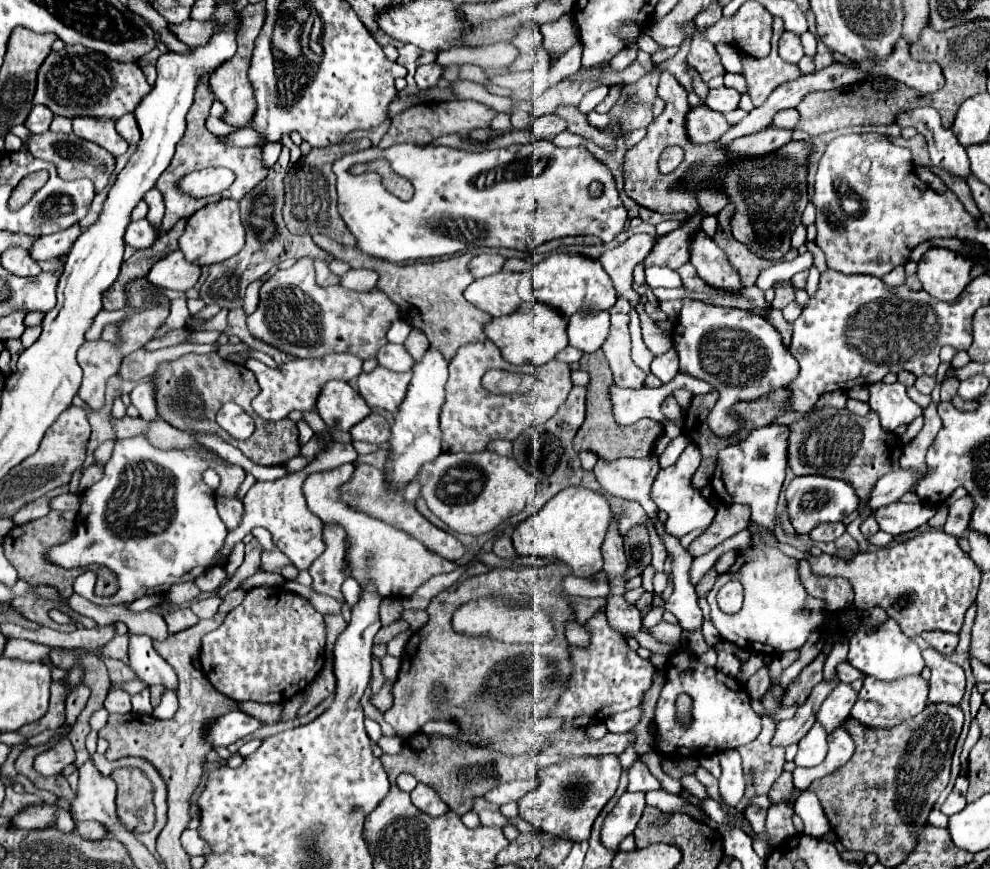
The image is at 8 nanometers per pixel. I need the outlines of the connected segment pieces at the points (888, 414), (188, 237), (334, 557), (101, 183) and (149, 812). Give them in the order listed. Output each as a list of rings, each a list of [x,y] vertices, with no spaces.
[[[876,382],[870,386],[870,410],[878,414],[880,424],[888,432],[896,432],[901,424],[910,424],[921,415],[921,407],[906,394],[905,386],[899,382],[884,384]]]
[[[230,198],[208,204],[202,210],[198,210],[196,214],[192,214],[192,218],[188,218],[188,222],[186,222],[182,236],[178,238],[178,248],[184,254],[184,258],[198,266],[206,266],[200,262],[208,262],[208,264],[224,262],[224,260],[232,258],[236,252],[240,252],[242,246],[244,246],[244,226],[240,222],[238,202],[230,200]]]
[[[324,524],[324,554],[320,554],[320,558],[316,558],[316,562],[312,562],[312,566],[308,568],[310,576],[312,576],[312,588],[318,594],[326,594],[326,596],[334,596],[338,600],[342,598],[340,586],[346,580],[342,568],[344,568],[344,556],[346,556],[346,530],[342,526],[332,526],[332,524]]]
[[[48,130],[44,134],[30,134],[24,148],[28,148],[30,154],[34,154],[42,160],[54,162],[54,166],[58,168],[58,176],[64,180],[66,180],[66,172],[76,172],[76,176],[80,176],[80,178],[90,178],[96,186],[96,192],[100,192],[108,184],[108,178],[114,172],[112,154],[108,154],[98,144],[78,138],[76,134],[62,134],[62,132],[52,132],[52,130]]]
[[[116,768],[110,778],[118,784],[116,812],[124,828],[132,834],[144,834],[152,830],[154,816],[154,786],[140,768]]]

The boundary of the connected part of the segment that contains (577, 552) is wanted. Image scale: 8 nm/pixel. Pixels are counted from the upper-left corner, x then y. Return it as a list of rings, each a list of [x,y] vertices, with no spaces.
[[[568,486],[550,498],[536,514],[520,522],[512,534],[512,544],[520,556],[556,556],[572,566],[576,576],[592,578],[602,570],[602,542],[612,520],[612,510],[604,494],[584,486]]]

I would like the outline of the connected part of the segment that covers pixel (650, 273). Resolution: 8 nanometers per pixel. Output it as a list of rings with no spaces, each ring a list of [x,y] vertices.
[[[648,266],[644,270],[644,276],[646,276],[646,284],[650,288],[656,288],[656,286],[664,286],[664,288],[680,288],[680,276],[676,274],[676,270],[672,268],[662,268],[662,266]]]

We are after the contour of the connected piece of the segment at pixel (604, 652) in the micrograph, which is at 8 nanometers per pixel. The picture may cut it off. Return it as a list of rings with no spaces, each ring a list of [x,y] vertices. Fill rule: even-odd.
[[[598,612],[594,618],[590,618],[586,622],[586,628],[590,630],[590,646],[570,646],[574,666],[572,680],[566,684],[566,690],[552,712],[552,716],[560,716],[566,720],[564,728],[598,724],[616,712],[638,706],[654,676],[654,666],[628,648],[626,638],[622,634],[616,634],[616,630],[608,626],[604,612]]]

